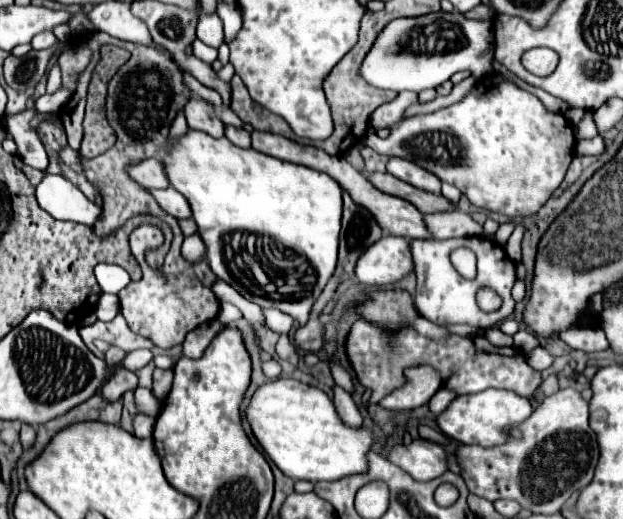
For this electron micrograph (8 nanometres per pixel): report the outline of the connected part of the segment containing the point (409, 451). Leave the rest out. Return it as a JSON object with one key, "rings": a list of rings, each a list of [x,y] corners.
{"rings":[[[413,440],[409,446],[395,446],[389,460],[397,462],[397,466],[417,480],[433,480],[449,470],[445,450],[429,440]]]}

